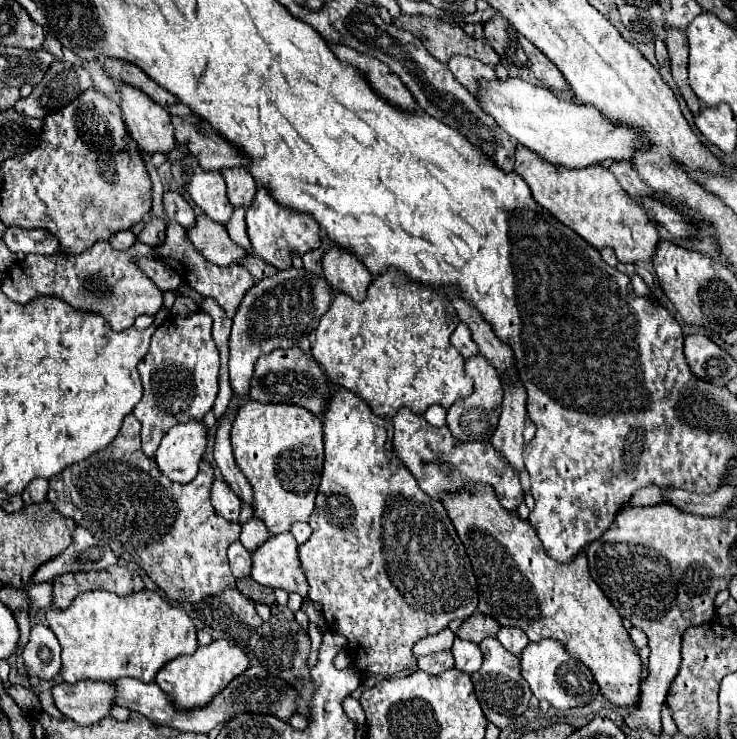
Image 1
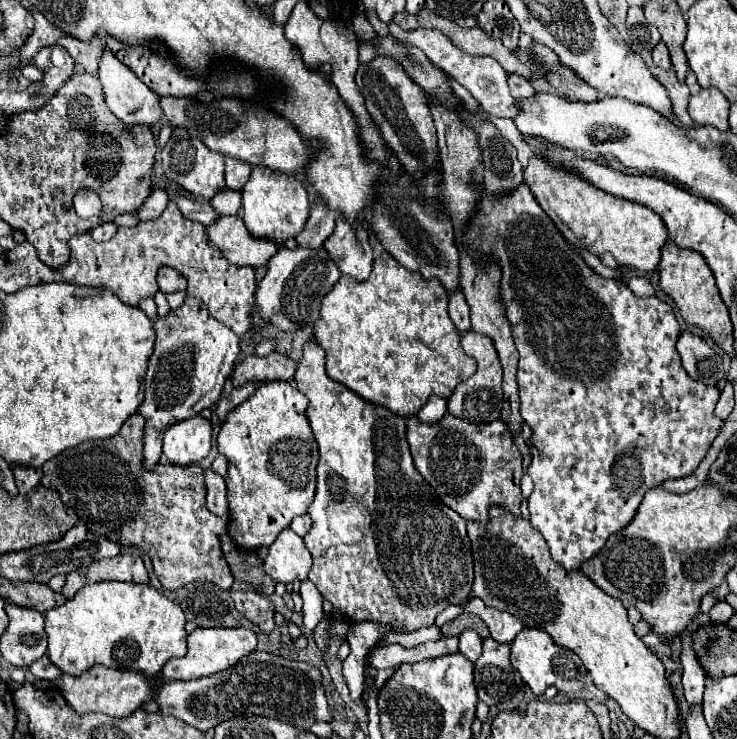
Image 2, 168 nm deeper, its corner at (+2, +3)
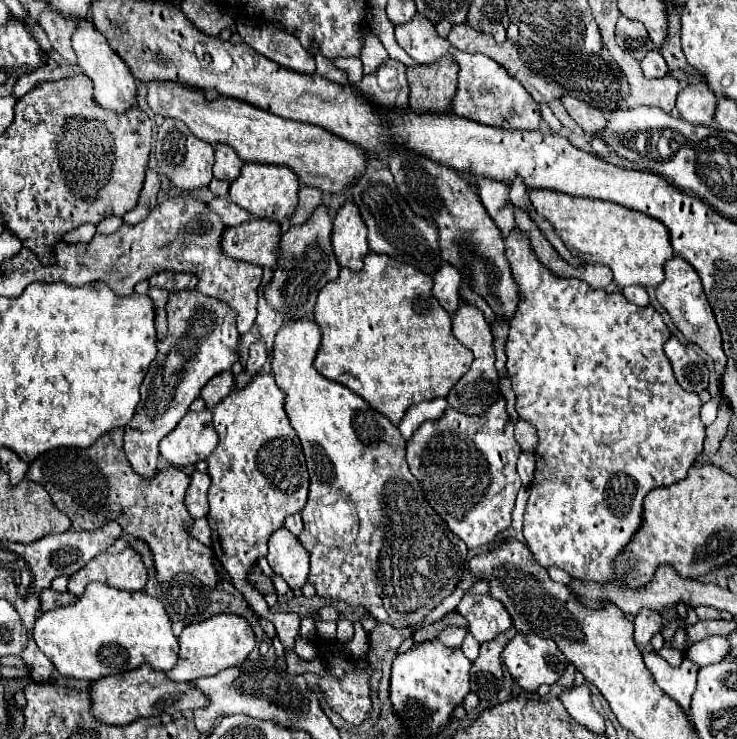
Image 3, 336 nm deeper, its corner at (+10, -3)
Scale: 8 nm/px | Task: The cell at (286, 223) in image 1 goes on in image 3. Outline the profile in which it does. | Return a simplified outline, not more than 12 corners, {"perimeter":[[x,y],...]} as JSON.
{"perimeter":[[244,163],[230,199],[282,223],[300,179],[284,165]]}

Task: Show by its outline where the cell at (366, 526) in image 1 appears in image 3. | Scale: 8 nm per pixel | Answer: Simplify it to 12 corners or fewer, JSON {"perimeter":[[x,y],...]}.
{"perimeter":[[310,319],[272,375],[310,473],[300,543],[328,599],[412,627],[468,547],[400,431],[322,377]]}

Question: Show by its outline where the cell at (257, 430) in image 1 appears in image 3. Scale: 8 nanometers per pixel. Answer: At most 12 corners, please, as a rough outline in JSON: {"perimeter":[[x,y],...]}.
{"perimeter":[[272,375],[214,407],[212,549],[248,573],[306,505],[302,445]]}

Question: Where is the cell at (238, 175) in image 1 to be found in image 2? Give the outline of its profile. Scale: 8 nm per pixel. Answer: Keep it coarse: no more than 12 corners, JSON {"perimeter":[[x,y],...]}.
{"perimeter":[[226,159],[226,187],[242,191],[252,167]]}

